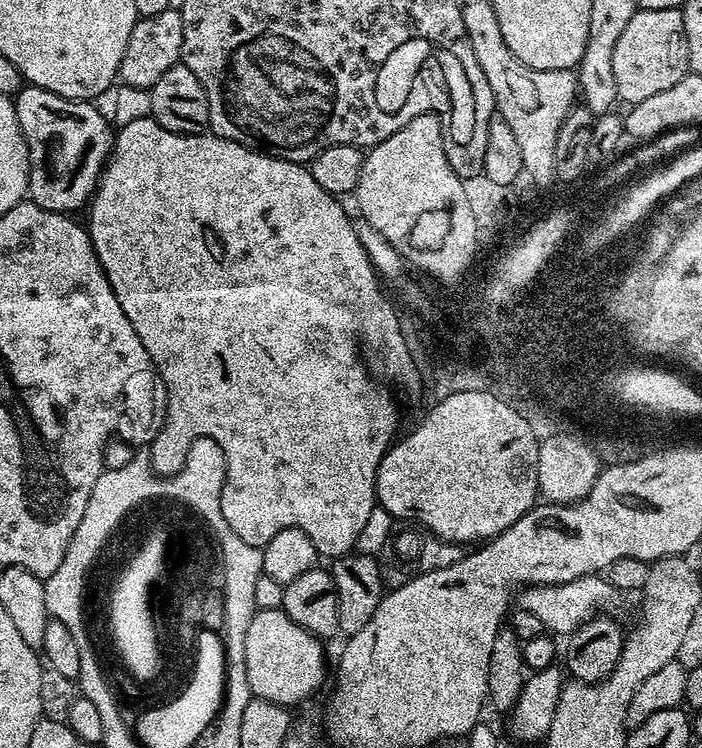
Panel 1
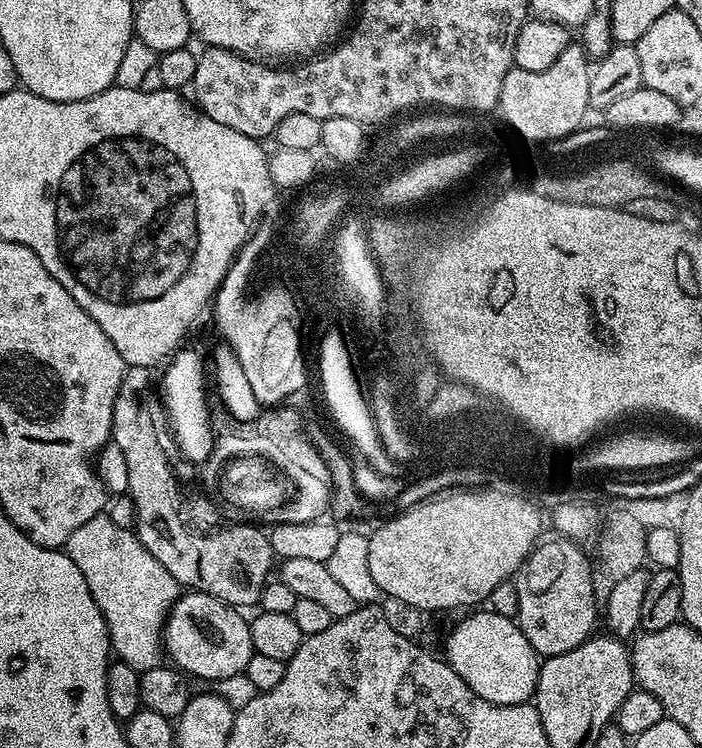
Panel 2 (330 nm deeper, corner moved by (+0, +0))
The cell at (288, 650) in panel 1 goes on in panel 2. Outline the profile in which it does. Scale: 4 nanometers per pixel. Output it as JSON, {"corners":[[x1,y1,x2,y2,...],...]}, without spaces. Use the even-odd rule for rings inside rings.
{"corners":[[185,591,168,609,162,648,173,665,189,677,215,682,240,676,253,654,250,623,245,613,205,592]]}

